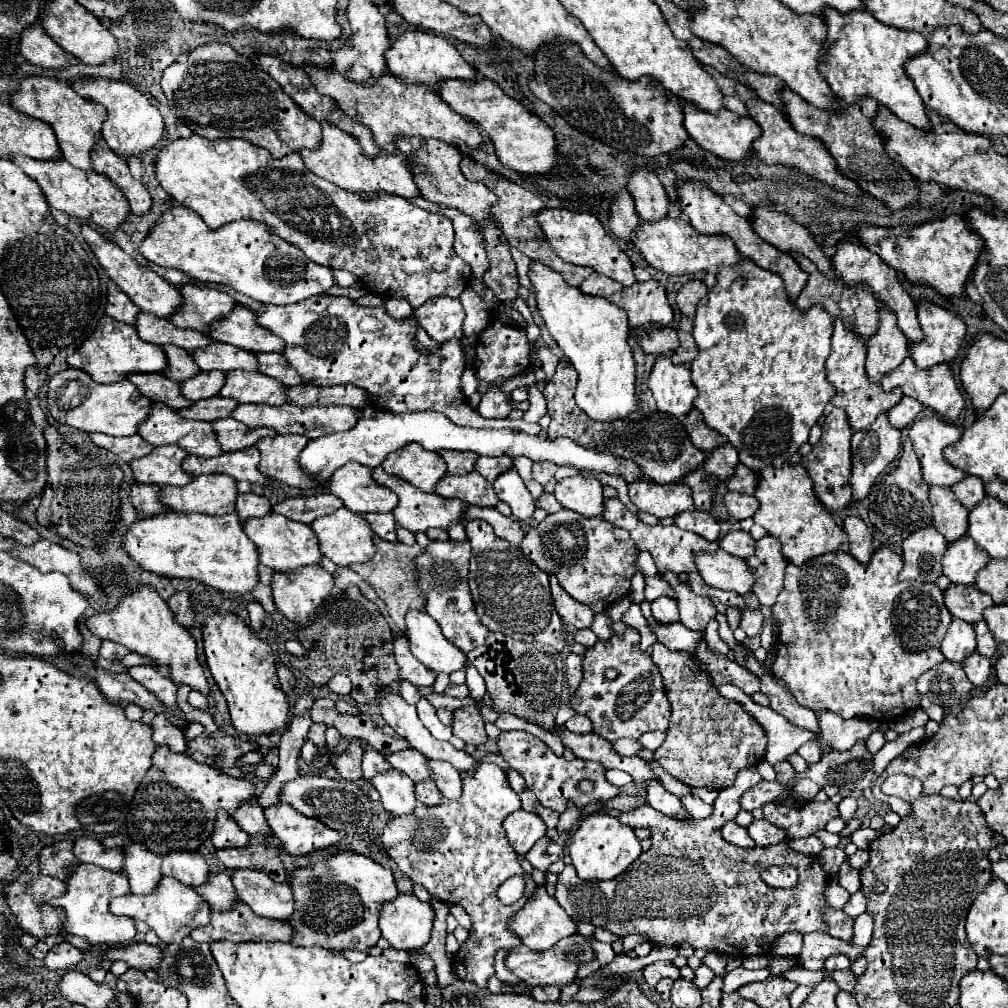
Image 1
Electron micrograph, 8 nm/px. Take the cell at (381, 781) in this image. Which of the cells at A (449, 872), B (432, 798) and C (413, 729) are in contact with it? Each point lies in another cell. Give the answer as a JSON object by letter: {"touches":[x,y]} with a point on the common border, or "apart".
{"A":{"touches":[405,814]},"B":{"touches":[414,792]},"C":"apart"}

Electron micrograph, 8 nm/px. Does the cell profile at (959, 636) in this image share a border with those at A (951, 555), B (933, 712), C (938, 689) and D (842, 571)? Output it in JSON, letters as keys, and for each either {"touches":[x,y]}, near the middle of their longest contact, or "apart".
{"A":"apart","B":"apart","C":{"touches":[953,661]},"D":{"touches":[942,639]}}

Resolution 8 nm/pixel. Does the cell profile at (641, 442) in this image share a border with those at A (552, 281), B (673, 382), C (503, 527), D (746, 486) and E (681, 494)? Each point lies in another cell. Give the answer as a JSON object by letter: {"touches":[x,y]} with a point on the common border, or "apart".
{"A":{"touches":[583,409]},"B":{"touches":[668,413]},"C":"apart","D":"apart","E":{"touches":[661,483]}}

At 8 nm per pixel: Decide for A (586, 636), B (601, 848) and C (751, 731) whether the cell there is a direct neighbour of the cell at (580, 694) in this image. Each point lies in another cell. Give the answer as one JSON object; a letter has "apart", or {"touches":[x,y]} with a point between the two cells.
{"A":{"touches":[592,644]},"B":"apart","C":{"touches":[665,690]}}

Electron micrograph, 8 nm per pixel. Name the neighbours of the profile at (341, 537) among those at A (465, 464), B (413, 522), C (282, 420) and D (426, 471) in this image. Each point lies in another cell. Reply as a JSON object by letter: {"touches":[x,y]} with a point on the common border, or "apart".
{"A":"apart","B":"apart","C":"apart","D":"apart"}

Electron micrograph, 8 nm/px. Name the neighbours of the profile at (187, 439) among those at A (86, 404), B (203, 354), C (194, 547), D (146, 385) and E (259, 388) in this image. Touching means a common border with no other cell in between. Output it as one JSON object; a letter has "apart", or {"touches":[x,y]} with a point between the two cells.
{"A":{"touches":[144,418]},"B":"apart","C":"apart","D":{"touches":[164,405]},"E":"apart"}

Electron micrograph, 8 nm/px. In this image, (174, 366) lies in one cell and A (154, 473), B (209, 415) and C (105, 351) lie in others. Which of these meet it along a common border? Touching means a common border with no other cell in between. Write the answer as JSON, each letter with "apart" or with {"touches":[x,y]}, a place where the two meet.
{"A":"apart","B":"apart","C":{"touches":[165,358]}}

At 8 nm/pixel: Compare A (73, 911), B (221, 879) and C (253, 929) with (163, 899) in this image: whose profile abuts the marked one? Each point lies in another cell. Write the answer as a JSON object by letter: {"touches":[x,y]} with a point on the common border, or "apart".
{"A":{"touches":[119,915]},"B":{"touches":[202,898]},"C":{"touches":[205,925]}}

